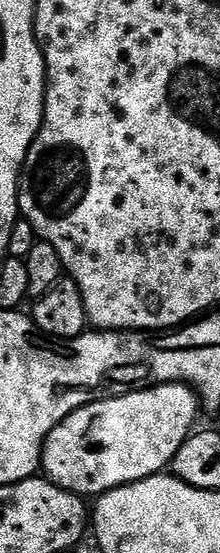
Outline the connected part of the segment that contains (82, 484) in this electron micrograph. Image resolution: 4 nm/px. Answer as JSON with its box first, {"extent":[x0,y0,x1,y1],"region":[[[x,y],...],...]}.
{"extent":[41,383,199,497],"region":[[[164,383],[126,395],[97,399],[85,407],[76,407],[62,423],[55,425],[55,429],[51,429],[51,433],[45,438],[41,471],[44,478],[55,486],[82,497],[100,497],[106,491],[113,491],[126,483],[138,483],[152,475],[160,475],[172,464],[183,441],[193,434],[197,411],[199,412],[197,395],[184,383]]]}

